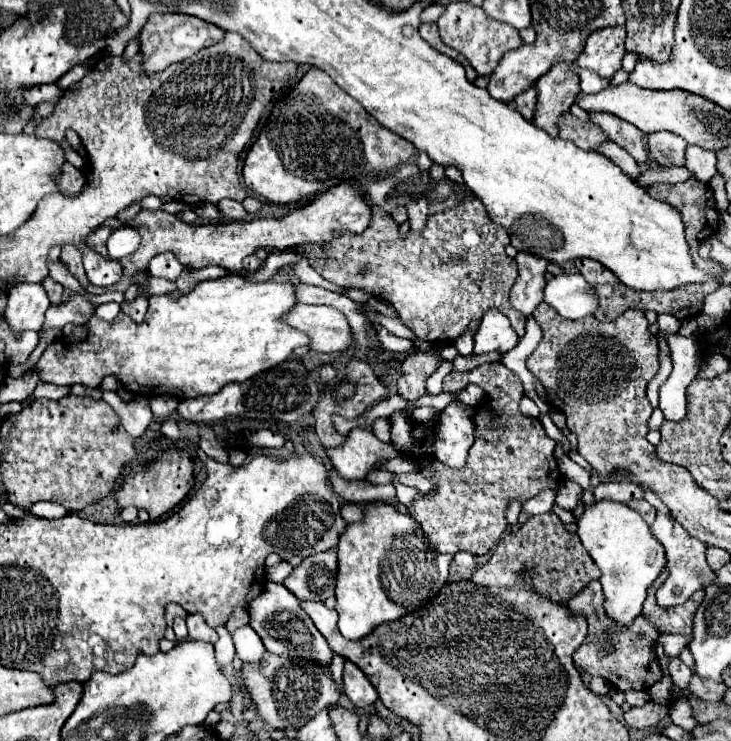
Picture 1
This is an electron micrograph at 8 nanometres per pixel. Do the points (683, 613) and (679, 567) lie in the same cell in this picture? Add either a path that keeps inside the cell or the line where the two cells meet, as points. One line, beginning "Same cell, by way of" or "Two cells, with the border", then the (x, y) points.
Two cells, with the border (668, 576), (668, 579), (656, 592), (658, 604), (664, 608), (683, 604), (698, 590), (705, 590)

